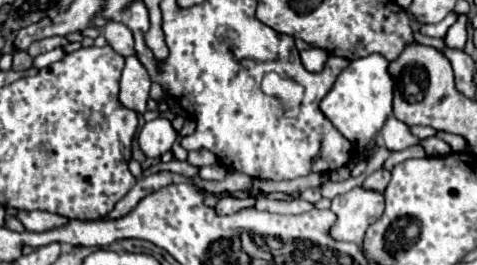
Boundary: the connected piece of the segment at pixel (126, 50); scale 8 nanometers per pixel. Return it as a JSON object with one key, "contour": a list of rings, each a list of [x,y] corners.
{"contour":[[[107,21],[103,35],[107,39],[107,43],[123,57],[129,57],[135,53],[133,49],[133,35],[131,31],[123,25],[123,23],[115,23],[115,21]]]}

